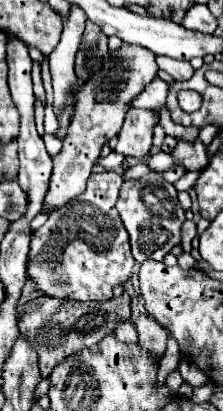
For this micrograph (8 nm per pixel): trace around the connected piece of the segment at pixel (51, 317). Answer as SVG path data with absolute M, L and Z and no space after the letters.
M124 291L116 299L108 301L68 301L68 299L54 299L54 297L38 297L26 303L22 317L18 319L20 335L34 345L34 349L40 355L40 373L42 377L48 377L52 369L62 363L68 355L78 353L84 347L92 347L100 343L106 335L112 335L116 325L120 323L120 311L122 301L128 299L130 305L130 295Z

